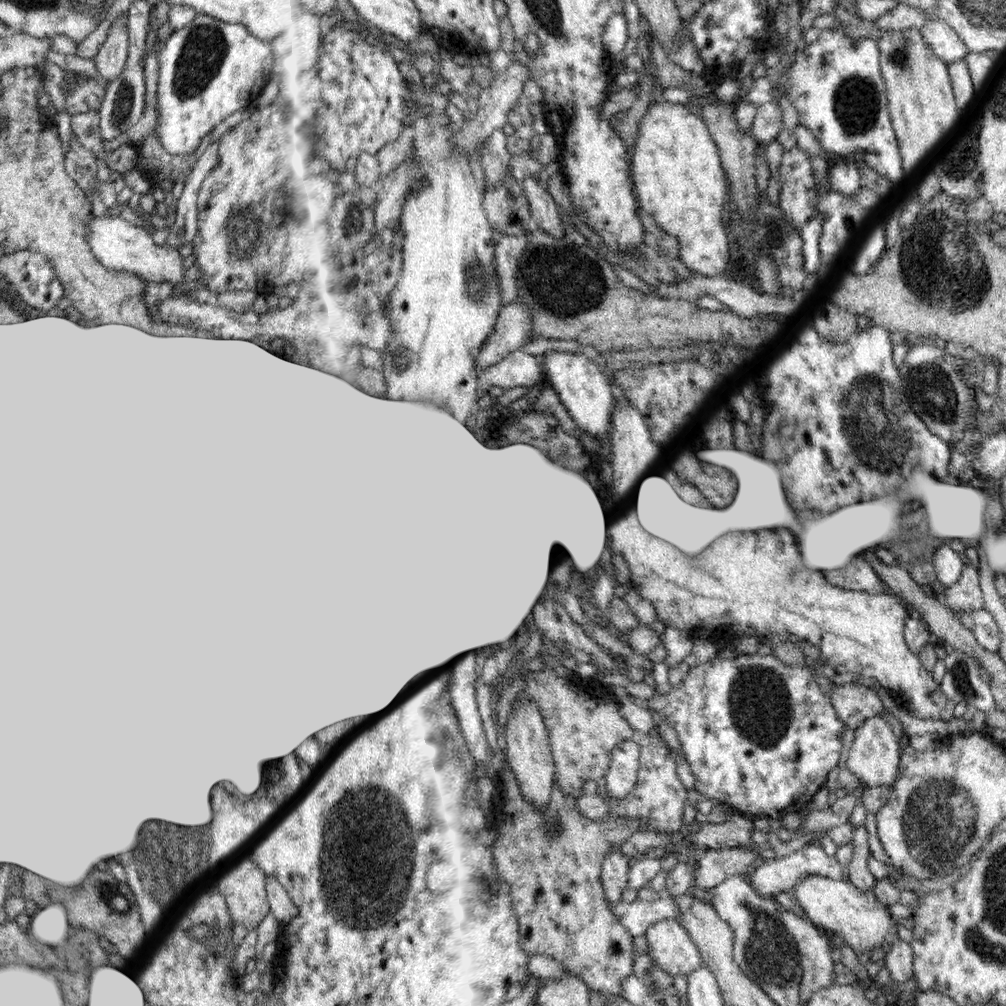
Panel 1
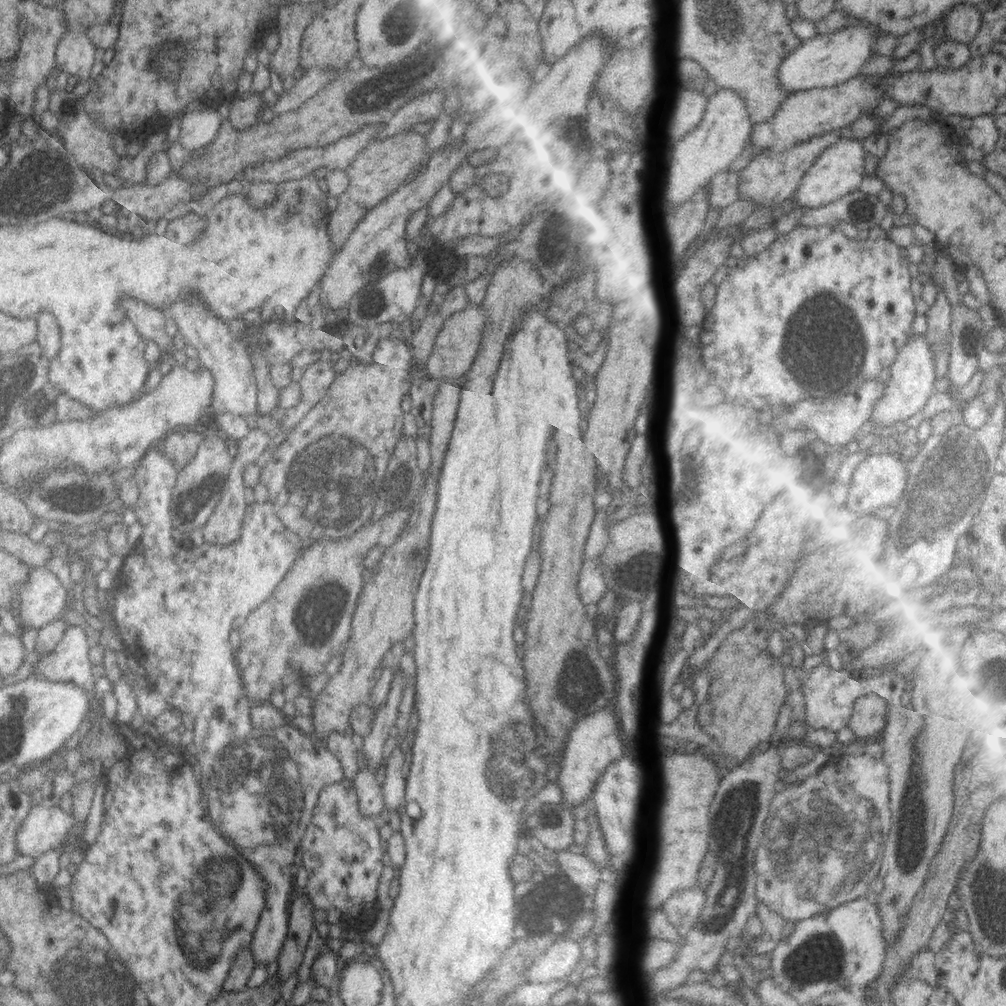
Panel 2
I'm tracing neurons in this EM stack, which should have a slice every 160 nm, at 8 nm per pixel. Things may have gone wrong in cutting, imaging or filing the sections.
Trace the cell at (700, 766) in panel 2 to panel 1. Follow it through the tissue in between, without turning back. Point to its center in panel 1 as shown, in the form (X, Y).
(678, 176)

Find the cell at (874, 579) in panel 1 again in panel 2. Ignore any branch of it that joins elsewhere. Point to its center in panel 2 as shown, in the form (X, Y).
(880, 481)

